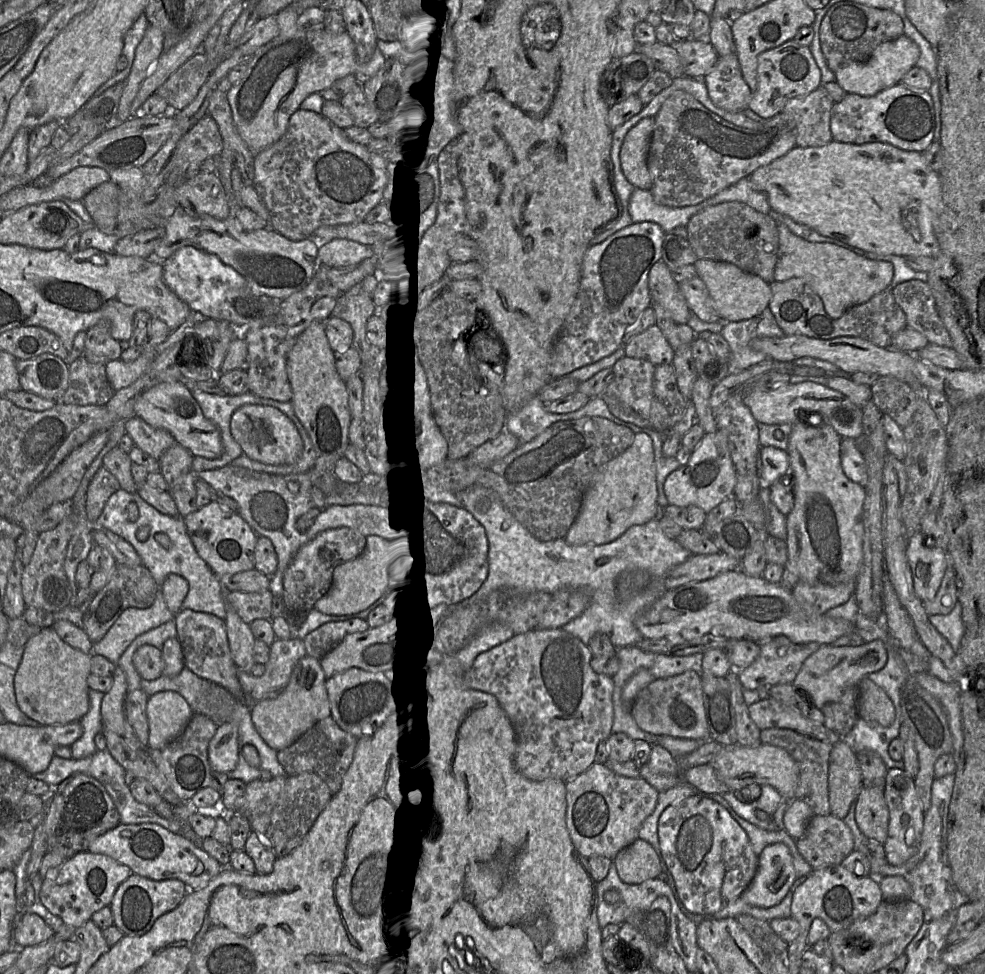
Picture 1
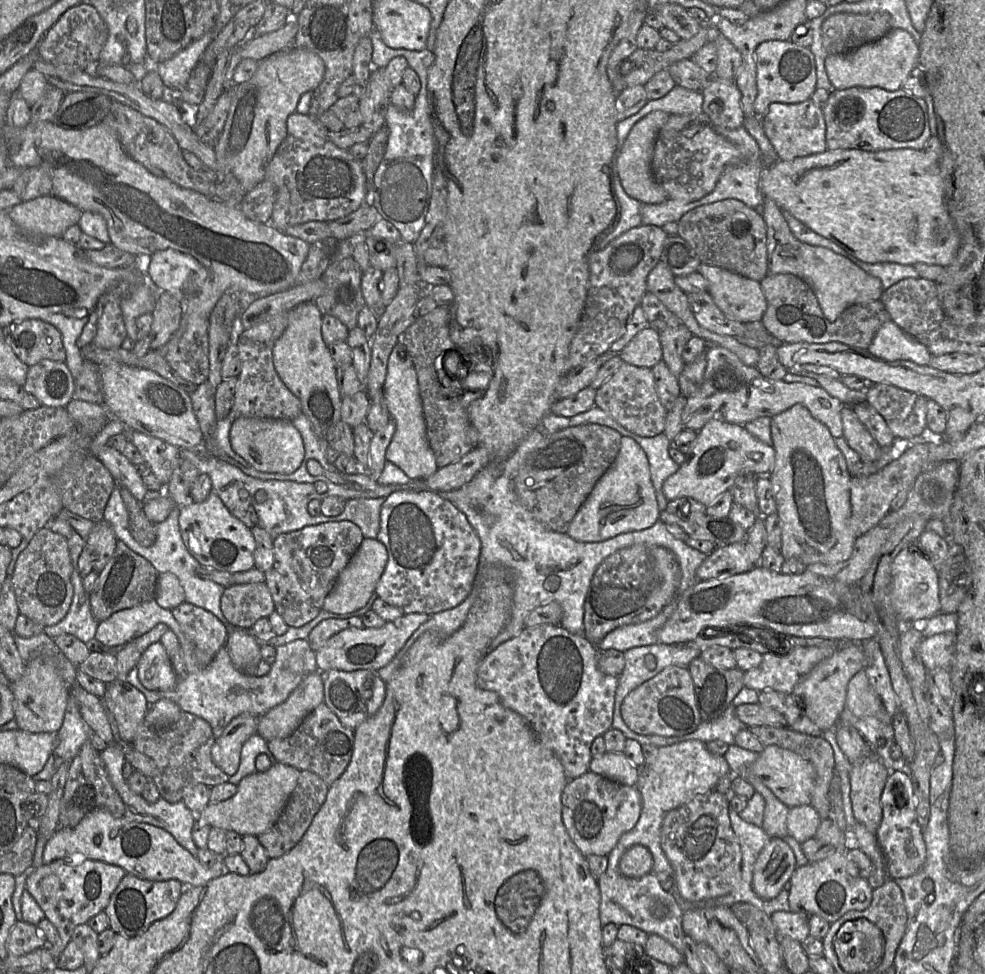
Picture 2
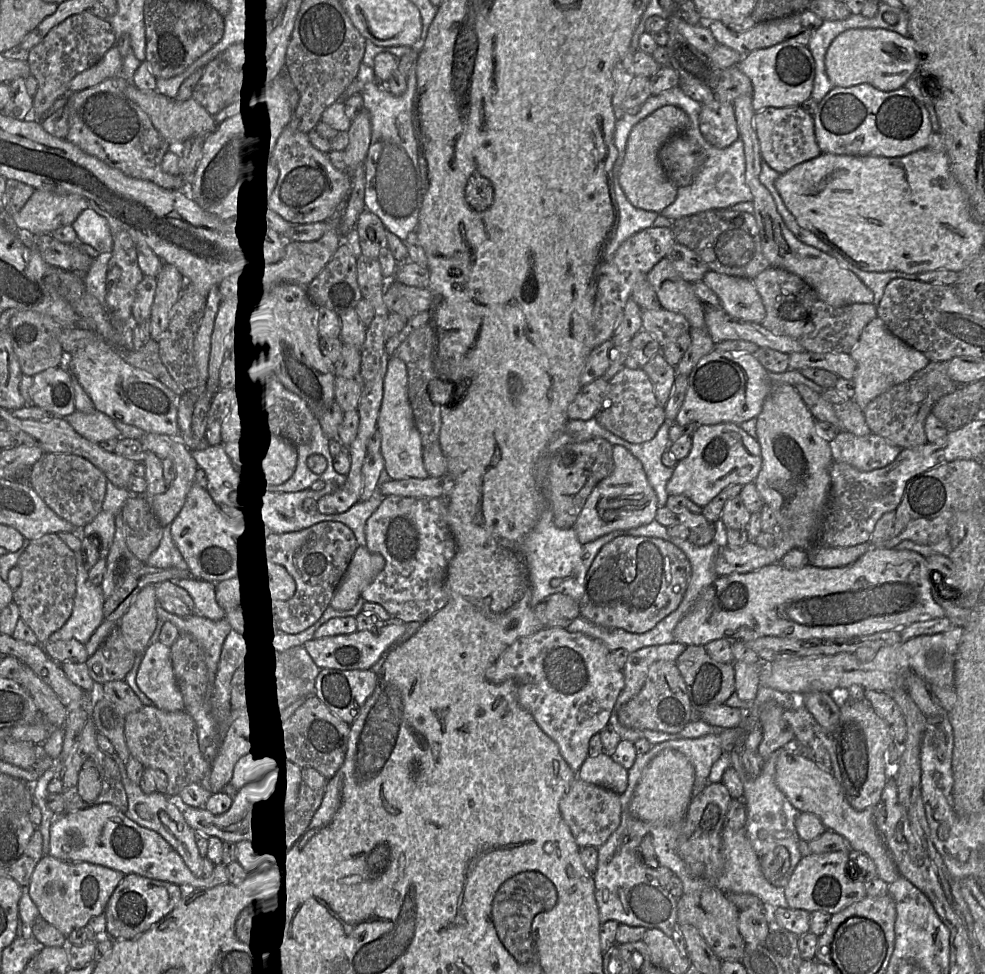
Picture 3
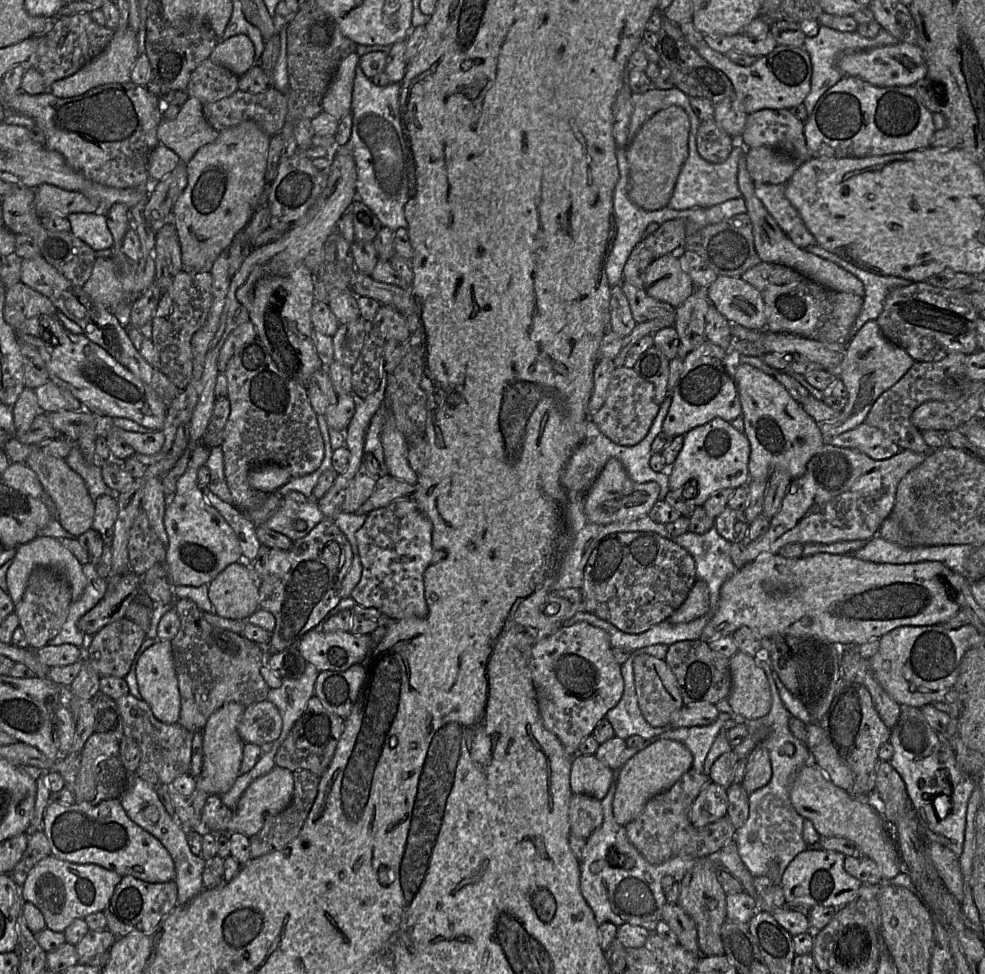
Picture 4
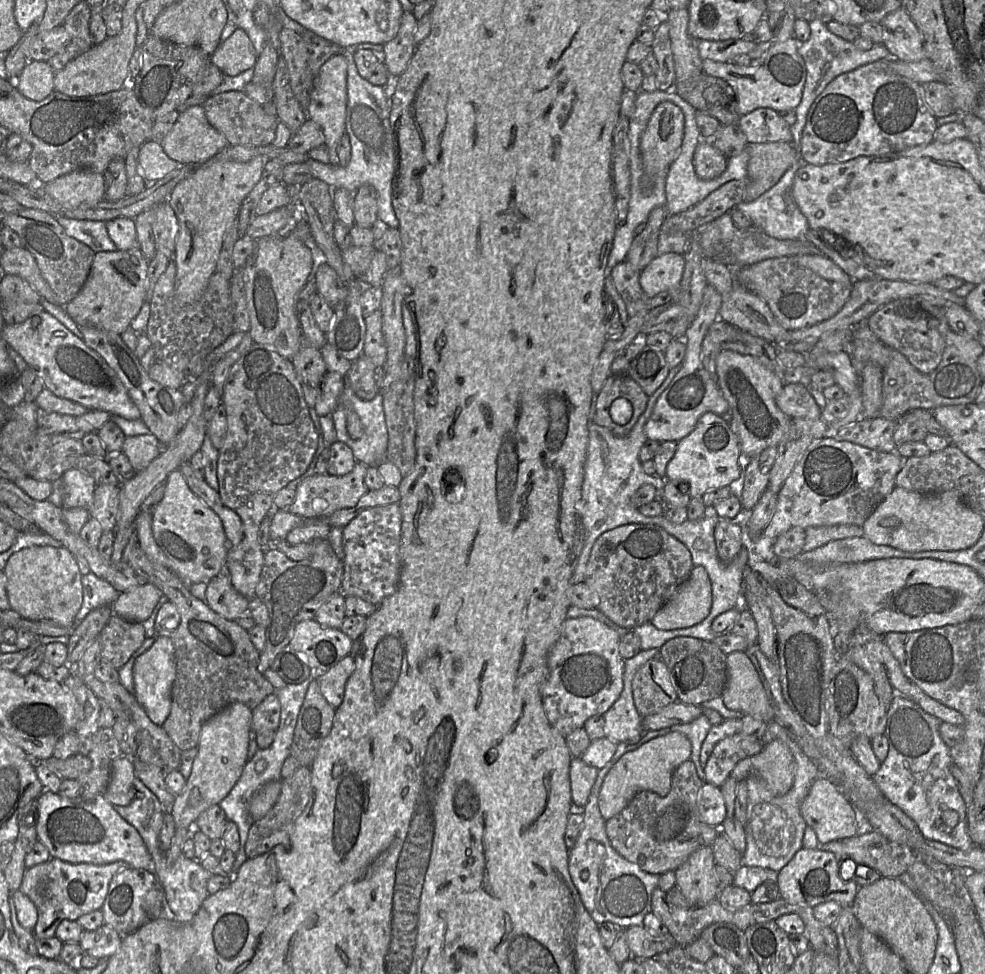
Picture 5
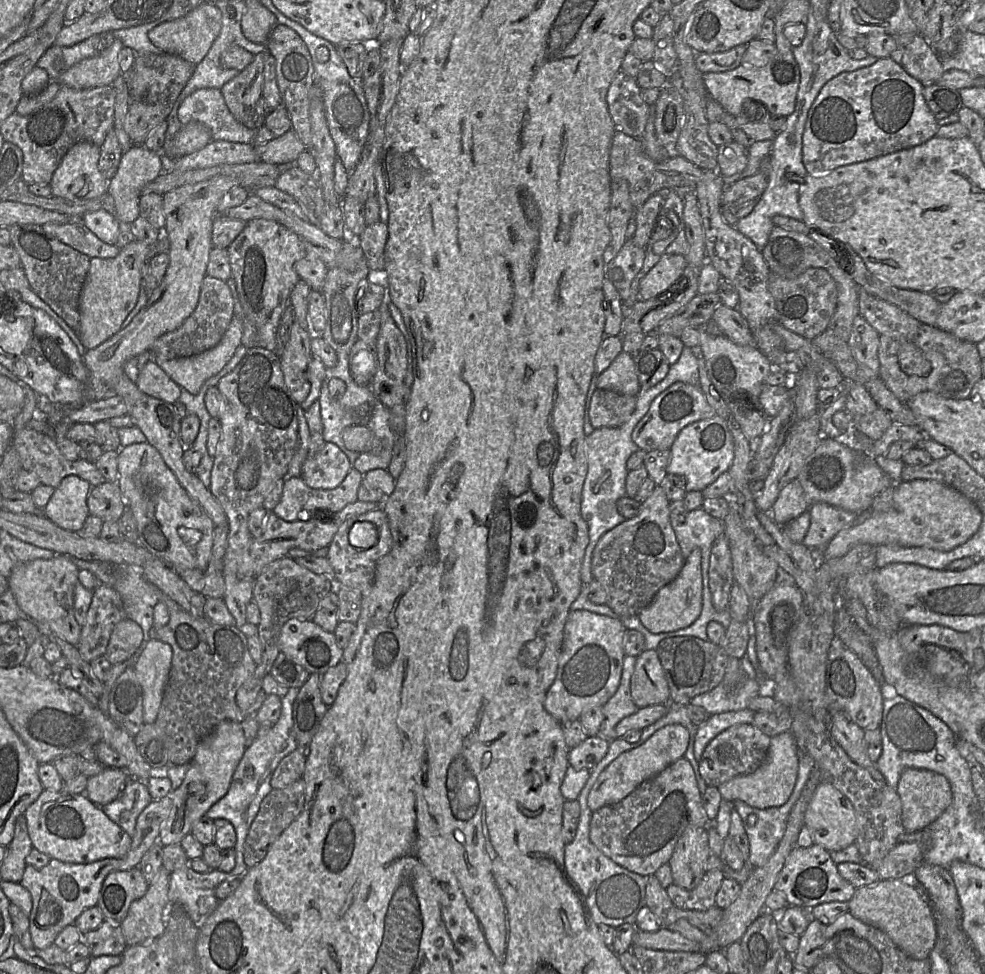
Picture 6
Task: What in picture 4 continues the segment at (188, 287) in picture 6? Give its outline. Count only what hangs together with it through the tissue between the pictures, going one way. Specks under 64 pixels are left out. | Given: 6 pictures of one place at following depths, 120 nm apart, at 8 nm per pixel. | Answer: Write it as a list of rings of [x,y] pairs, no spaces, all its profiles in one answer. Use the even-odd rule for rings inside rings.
[[[243,121],[219,132],[214,142],[199,148],[186,164],[188,183],[171,211],[181,248],[183,271],[210,272],[217,257],[228,249],[234,236],[251,220],[266,186],[271,137],[254,121]]]

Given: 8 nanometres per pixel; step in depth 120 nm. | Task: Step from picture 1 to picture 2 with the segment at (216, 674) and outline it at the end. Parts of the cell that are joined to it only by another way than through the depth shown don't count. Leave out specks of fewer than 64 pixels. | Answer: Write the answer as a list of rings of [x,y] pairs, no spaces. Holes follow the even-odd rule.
[[[183,602],[171,610],[186,638],[192,643],[197,665],[207,667],[225,646],[228,626],[211,612]]]

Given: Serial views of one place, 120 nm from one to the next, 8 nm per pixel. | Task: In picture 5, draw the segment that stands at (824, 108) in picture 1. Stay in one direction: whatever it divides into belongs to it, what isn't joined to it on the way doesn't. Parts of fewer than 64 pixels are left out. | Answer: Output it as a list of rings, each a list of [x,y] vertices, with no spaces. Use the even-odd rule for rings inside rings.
[[[756,108],[740,116],[738,124],[749,144],[792,142],[791,125],[772,108]]]

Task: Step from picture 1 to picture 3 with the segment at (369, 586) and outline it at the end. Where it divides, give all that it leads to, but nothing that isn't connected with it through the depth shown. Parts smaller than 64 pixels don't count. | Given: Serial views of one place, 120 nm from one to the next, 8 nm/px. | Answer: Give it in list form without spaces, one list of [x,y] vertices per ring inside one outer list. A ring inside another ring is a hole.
[[[358,546],[344,576],[334,592],[329,606],[336,610],[351,609],[359,600],[362,591],[375,579],[384,567],[385,559],[381,554],[371,553],[366,546]]]

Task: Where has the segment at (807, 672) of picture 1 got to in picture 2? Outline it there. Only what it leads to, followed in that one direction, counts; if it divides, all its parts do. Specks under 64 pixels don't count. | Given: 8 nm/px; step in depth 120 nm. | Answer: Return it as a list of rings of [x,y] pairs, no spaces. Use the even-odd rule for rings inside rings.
[[[845,643],[832,656],[819,662],[795,686],[792,695],[822,735],[831,733],[846,705],[850,679],[865,667],[865,655],[860,643]]]

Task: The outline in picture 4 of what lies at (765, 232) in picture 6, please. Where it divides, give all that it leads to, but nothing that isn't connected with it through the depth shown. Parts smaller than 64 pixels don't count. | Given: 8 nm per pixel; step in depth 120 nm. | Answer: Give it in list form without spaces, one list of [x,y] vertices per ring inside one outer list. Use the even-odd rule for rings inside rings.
[[[754,183],[755,194],[781,230],[798,247],[806,248],[817,244],[814,236],[806,228],[797,210],[785,197],[785,183]]]

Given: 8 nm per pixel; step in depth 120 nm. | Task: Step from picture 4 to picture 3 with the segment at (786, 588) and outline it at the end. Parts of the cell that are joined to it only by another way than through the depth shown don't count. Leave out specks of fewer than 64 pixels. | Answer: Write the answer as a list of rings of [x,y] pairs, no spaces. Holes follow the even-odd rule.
[[[872,548],[854,563],[841,567],[806,565],[799,569],[787,569],[777,562],[753,572],[720,576],[702,592],[690,611],[677,623],[673,637],[674,642],[686,646],[704,646],[721,638],[730,641],[754,640],[763,636],[800,640],[851,638],[941,617],[945,617],[945,610],[934,599],[927,559],[910,550]]]

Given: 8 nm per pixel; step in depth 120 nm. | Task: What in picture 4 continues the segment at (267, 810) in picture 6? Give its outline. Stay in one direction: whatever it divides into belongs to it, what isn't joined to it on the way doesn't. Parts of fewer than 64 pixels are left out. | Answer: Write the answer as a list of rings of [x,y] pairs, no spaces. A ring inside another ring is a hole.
[[[297,770],[293,781],[289,806],[249,838],[251,859],[282,849],[299,834],[317,796],[320,777],[308,770]]]

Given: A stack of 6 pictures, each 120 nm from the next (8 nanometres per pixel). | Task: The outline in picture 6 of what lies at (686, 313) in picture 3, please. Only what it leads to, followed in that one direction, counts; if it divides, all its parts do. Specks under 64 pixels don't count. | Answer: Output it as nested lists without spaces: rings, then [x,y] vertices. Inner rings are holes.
[[[683,255],[663,256],[641,280],[639,298],[644,301],[659,299],[659,296],[665,297],[667,291],[677,291],[676,283],[686,266]]]

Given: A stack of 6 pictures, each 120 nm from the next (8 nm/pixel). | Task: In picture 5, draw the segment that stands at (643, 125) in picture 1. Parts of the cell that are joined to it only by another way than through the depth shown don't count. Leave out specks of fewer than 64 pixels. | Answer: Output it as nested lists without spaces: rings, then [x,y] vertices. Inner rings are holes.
[[[670,101],[654,109],[640,140],[640,153],[645,173],[652,179],[666,172],[676,159],[683,138],[685,119],[680,107]]]

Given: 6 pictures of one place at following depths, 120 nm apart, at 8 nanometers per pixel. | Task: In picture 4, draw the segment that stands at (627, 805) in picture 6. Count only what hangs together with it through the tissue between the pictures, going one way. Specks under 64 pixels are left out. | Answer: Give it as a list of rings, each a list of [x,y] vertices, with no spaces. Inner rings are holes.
[[[691,768],[669,790],[652,797],[642,812],[625,826],[629,841],[647,862],[660,864],[679,855],[705,857],[717,853],[734,839],[736,829],[728,816],[703,828],[694,827],[689,820],[693,802],[709,781],[707,775]]]

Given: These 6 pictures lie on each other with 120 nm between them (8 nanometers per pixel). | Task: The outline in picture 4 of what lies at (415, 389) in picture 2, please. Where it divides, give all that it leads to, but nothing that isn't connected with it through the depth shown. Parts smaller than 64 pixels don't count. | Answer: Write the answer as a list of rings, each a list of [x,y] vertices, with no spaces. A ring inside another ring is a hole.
[[[389,411],[381,432],[381,443],[389,475],[409,484],[416,484],[418,474],[408,463],[405,438],[396,427],[395,419]]]

